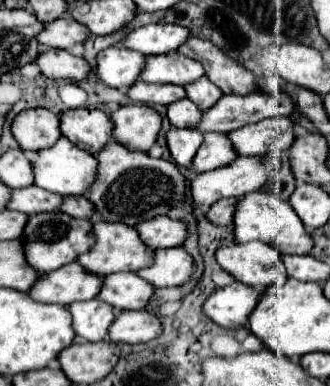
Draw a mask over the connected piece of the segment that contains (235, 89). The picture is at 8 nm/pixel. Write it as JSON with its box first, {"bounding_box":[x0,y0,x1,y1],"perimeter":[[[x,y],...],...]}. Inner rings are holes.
{"bounding_box":[178,37,256,95],"perimeter":[[[190,37],[178,47],[178,53],[202,63],[206,77],[224,95],[248,95],[256,89],[256,77],[242,65],[236,65],[236,61],[228,61],[228,57],[224,57],[224,53],[220,53],[220,49],[206,39]]]}

